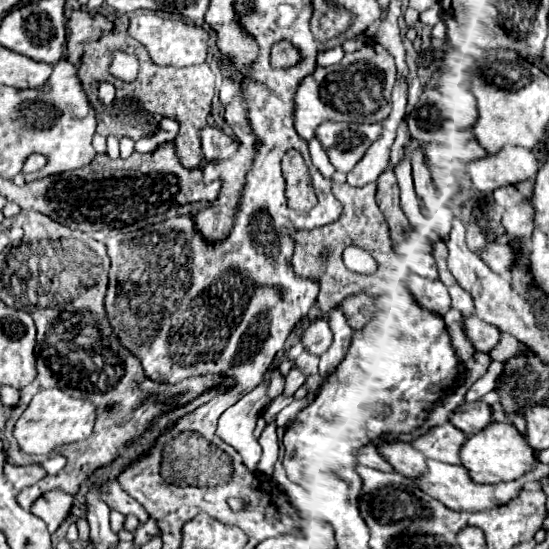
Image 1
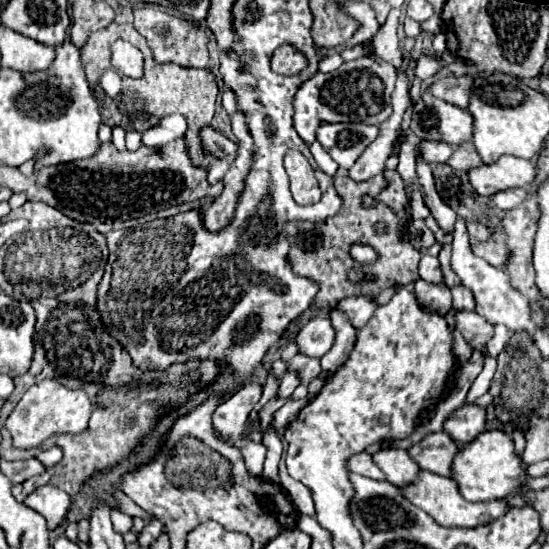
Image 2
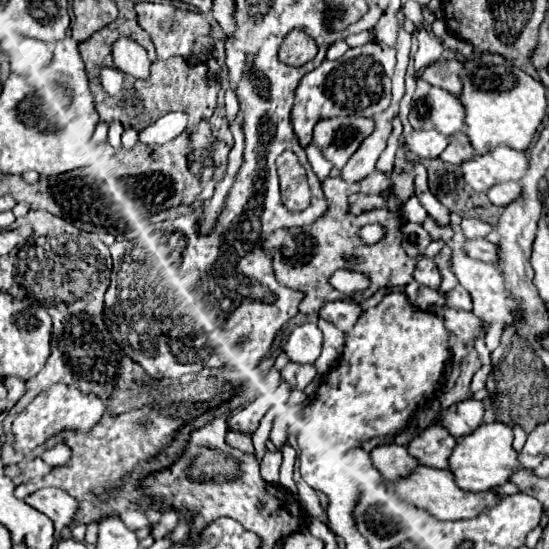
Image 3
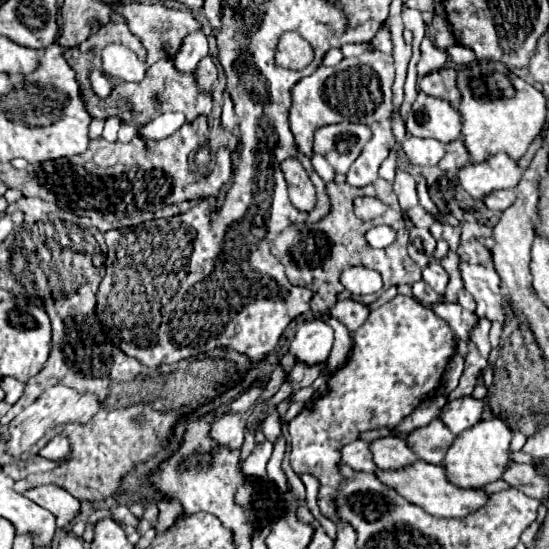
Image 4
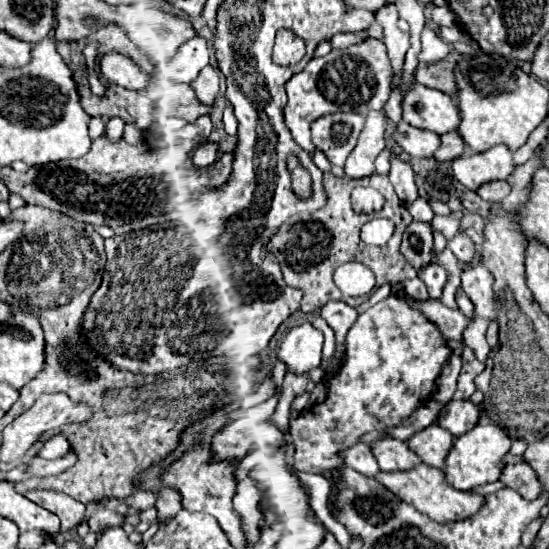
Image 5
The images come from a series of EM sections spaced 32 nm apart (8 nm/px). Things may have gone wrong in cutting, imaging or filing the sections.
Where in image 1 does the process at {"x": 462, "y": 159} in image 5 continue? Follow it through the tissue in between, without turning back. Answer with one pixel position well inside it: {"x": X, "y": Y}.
{"x": 513, "y": 166}

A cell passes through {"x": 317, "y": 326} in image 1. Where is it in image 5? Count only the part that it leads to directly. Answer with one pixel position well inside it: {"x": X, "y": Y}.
{"x": 301, "y": 349}

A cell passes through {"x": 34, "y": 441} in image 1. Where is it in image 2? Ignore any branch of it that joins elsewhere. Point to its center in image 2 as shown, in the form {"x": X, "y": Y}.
{"x": 50, "y": 409}

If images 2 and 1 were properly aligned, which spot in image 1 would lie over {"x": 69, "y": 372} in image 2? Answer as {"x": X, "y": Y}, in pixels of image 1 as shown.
{"x": 74, "y": 383}

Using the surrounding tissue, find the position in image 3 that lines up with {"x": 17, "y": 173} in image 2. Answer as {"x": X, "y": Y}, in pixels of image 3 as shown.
{"x": 22, "y": 183}

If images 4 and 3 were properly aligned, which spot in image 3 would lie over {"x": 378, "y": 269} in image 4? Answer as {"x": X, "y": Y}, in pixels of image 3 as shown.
{"x": 367, "y": 268}

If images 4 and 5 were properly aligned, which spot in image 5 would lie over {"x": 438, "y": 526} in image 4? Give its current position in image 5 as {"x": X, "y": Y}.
{"x": 443, "y": 529}

